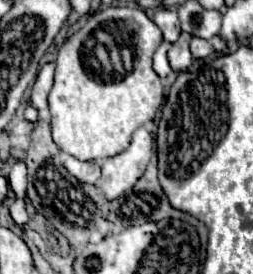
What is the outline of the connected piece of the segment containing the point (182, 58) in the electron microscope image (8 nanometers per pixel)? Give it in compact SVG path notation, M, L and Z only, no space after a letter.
M181 33L179 39L173 43L173 47L169 49L169 63L173 71L185 71L191 63L193 63L193 55L189 51L189 43L191 43L191 35L189 33Z

